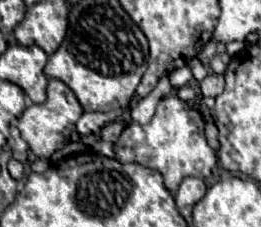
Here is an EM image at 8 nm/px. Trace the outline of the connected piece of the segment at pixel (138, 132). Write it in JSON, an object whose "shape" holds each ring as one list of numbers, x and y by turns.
{"shape":[[169,94,161,98,157,104,157,112,153,120,145,126,133,122,129,124,119,140,115,142,115,160,125,162,135,162,153,170,159,170,165,186,169,188,171,194,177,192,179,184,187,176,197,176,197,178,209,178,213,170,217,168,217,154,215,150,207,144,205,138,205,120,201,112,193,106,189,106,185,100,181,100,177,94]]}

